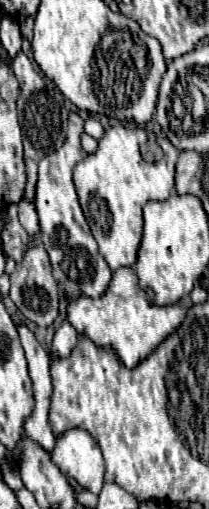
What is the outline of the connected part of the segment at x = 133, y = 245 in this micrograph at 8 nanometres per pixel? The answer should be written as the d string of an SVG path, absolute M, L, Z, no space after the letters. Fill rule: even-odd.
M112 126L106 130L98 150L74 168L74 184L78 190L80 206L98 242L98 252L108 262L110 270L136 264L136 254L142 240L142 206L148 200L166 200L174 190L174 166L178 150L164 138L162 160L146 162L140 146L148 140L144 128Z

